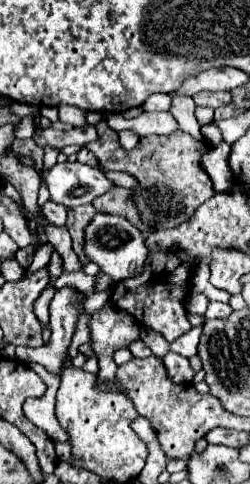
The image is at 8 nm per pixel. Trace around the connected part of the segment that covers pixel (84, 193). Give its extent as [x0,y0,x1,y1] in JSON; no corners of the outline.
[45,162,113,206]

